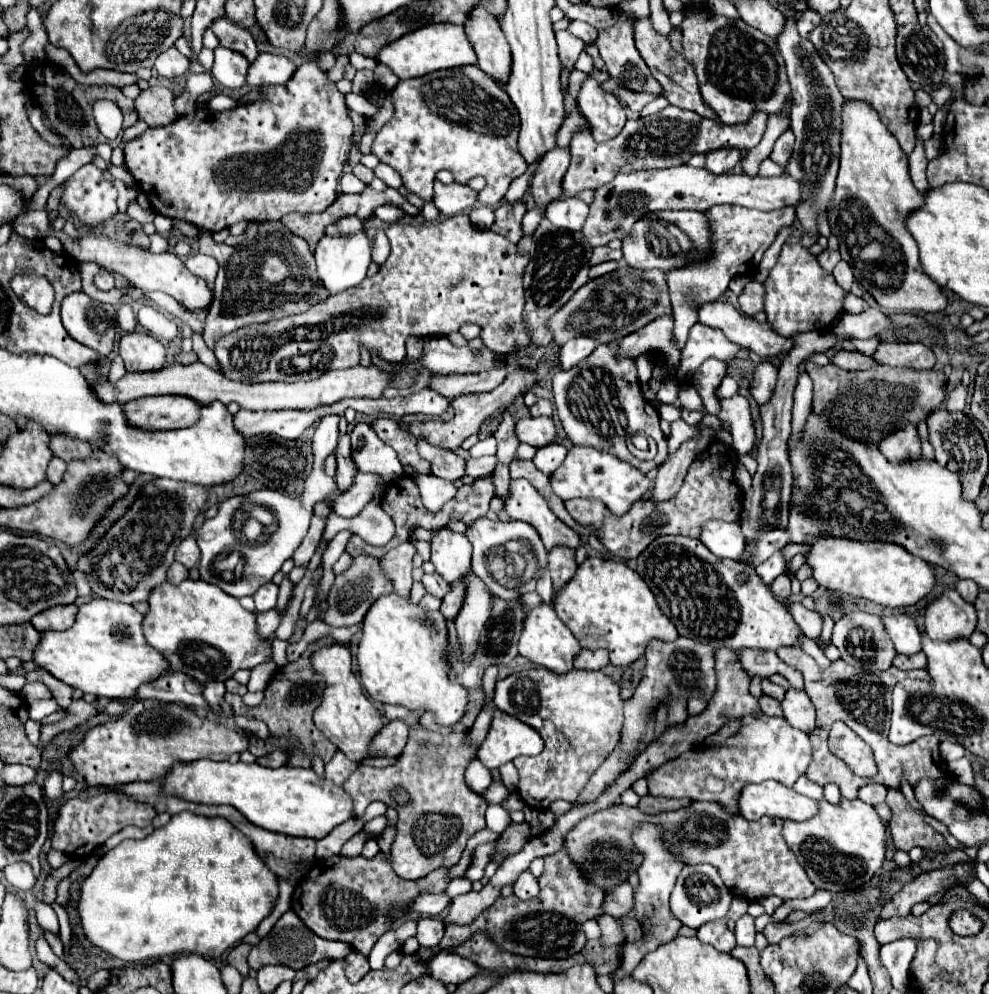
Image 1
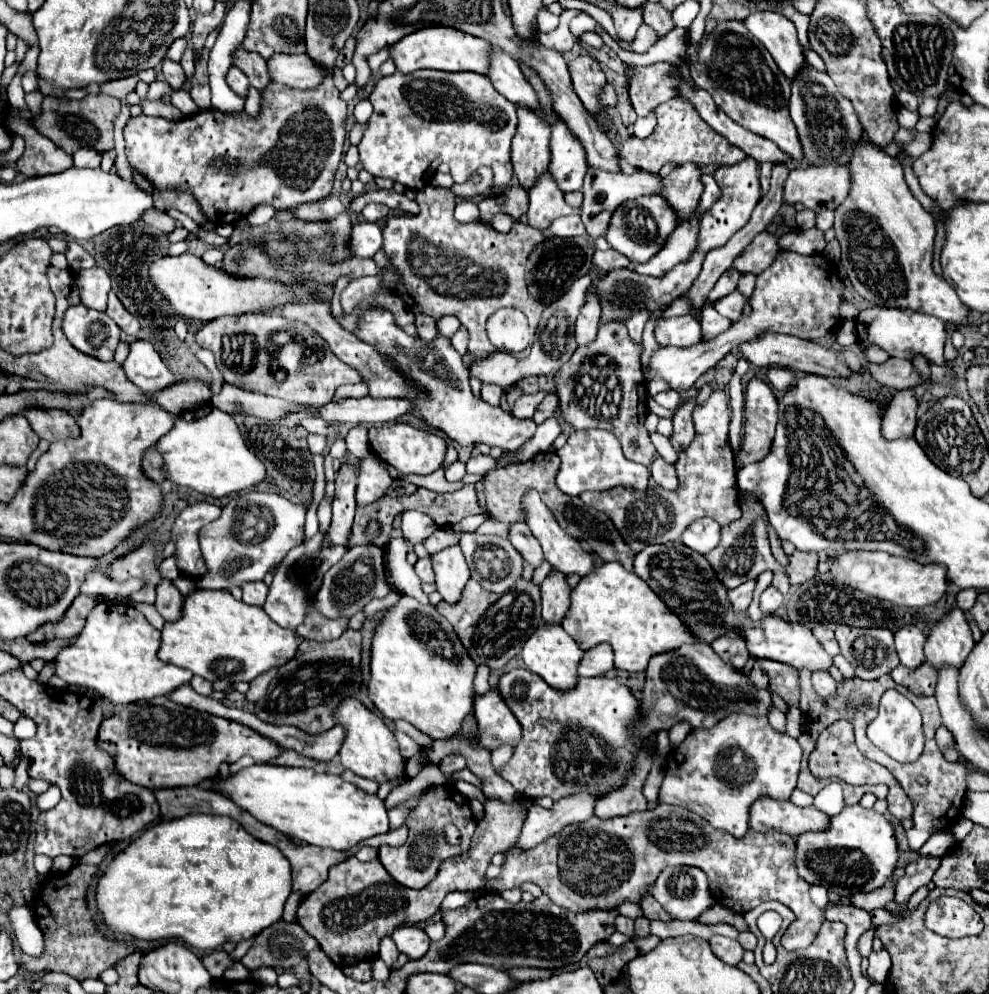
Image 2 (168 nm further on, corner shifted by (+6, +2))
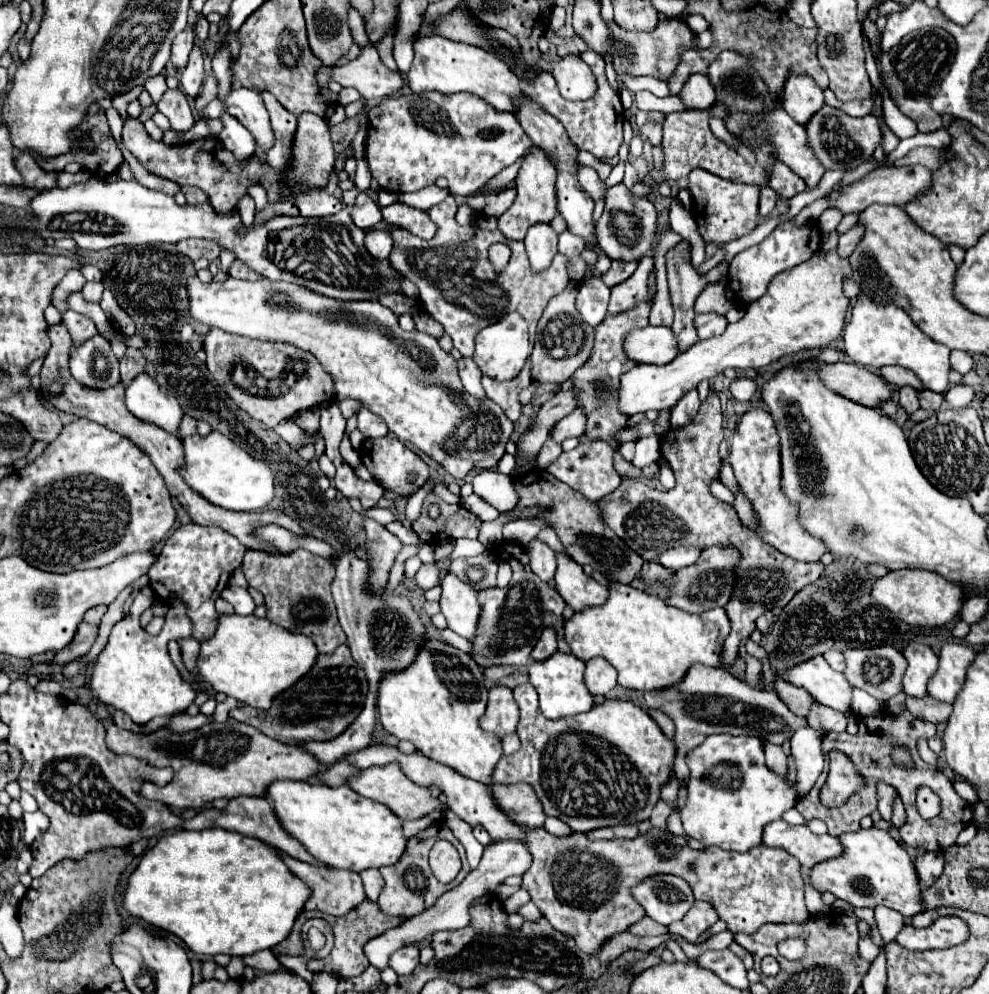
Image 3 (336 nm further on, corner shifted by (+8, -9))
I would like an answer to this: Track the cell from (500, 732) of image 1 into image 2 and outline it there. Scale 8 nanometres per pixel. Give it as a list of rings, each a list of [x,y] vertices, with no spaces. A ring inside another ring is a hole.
[[[489,688],[485,694],[475,698],[475,718],[483,748],[493,750],[503,744],[517,746],[521,738],[521,724],[503,702],[499,688]]]

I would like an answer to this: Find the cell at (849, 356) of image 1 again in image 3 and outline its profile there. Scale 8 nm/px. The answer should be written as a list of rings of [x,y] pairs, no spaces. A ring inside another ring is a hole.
[[[919,389],[917,397],[919,397],[919,403],[921,403],[921,409],[933,409],[933,411],[937,411],[943,405],[943,395],[935,393],[931,389]]]

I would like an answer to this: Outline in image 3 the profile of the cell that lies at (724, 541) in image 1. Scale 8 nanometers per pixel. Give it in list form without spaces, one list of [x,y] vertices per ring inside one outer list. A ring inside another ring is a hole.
[[[671,547],[663,555],[659,555],[657,561],[661,565],[677,571],[677,569],[693,565],[699,557],[701,557],[701,549],[699,547]]]

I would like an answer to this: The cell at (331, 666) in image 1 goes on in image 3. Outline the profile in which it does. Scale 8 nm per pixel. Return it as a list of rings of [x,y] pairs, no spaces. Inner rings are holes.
[[[389,763],[389,765],[385,765],[385,767],[377,767],[377,765],[375,765],[375,767],[367,767],[367,769],[359,771],[357,775],[351,775],[351,777],[347,779],[347,785],[349,785],[353,791],[357,791],[359,795],[363,795],[363,797],[367,797],[367,799],[373,799],[373,801],[377,801],[377,803],[387,805],[397,817],[401,817],[401,819],[405,819],[405,821],[407,821],[407,819],[423,817],[423,815],[427,815],[427,813],[431,813],[433,809],[439,807],[439,801],[437,801],[435,797],[431,797],[425,787],[419,787],[419,785],[415,785],[413,781],[409,781],[409,779],[405,777],[405,773],[397,767],[397,763]]]

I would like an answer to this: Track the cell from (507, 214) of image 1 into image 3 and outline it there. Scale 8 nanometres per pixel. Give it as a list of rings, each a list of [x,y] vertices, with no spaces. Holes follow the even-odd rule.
[[[505,189],[499,193],[487,193],[483,213],[493,215],[493,217],[501,217],[513,205],[513,201],[515,201],[515,189]]]

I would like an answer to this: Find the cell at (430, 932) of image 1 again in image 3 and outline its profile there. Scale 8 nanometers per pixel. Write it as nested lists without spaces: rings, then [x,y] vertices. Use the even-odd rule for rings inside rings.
[[[405,945],[391,955],[389,965],[397,971],[397,975],[411,975],[411,971],[419,965],[419,947]]]

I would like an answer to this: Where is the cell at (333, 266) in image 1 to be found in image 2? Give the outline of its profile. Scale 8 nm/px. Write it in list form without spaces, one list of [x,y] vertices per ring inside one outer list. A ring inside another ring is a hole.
[[[359,222],[351,230],[351,256],[373,258],[383,246],[383,232],[379,224]]]

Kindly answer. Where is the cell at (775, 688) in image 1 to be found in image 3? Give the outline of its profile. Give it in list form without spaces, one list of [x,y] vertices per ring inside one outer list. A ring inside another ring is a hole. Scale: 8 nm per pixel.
[[[765,741],[765,763],[769,763],[769,767],[773,767],[773,771],[787,775],[787,755],[783,753],[781,745]]]

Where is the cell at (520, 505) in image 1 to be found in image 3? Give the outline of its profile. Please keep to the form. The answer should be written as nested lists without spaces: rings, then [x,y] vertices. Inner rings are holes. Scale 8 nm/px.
[[[557,553],[557,571],[555,571],[555,587],[575,611],[581,611],[581,607],[605,603],[607,587],[599,585],[593,577],[583,573],[583,567],[571,559],[565,553]]]

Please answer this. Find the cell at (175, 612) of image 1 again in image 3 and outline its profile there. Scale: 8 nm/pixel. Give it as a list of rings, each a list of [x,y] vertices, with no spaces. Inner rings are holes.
[[[217,615],[217,627],[213,637],[203,639],[197,657],[199,679],[229,697],[239,699],[255,709],[269,709],[273,695],[291,687],[299,675],[305,675],[317,659],[317,647],[305,635],[293,635],[269,619],[259,619],[255,615]]]

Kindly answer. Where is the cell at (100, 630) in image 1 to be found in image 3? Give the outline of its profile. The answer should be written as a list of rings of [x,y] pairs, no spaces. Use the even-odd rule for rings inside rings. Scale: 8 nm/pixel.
[[[149,586],[141,589],[134,598],[129,614],[113,625],[111,637],[107,639],[103,651],[95,661],[89,681],[91,691],[99,697],[101,703],[123,709],[137,725],[145,725],[159,715],[185,711],[195,699],[193,687],[179,675],[167,653],[167,641],[189,637],[193,631],[193,621],[187,615],[187,605],[181,599],[175,598],[165,616],[163,631],[157,637],[151,637],[141,627],[140,615],[151,605],[152,596]]]

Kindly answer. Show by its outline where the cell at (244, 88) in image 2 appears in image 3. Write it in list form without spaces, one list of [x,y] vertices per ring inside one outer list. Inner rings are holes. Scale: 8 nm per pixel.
[[[234,89],[231,95],[223,101],[223,109],[229,111],[233,117],[237,117],[255,137],[259,147],[265,151],[269,143],[273,143],[273,133],[269,125],[267,109],[257,95],[257,91],[251,89]]]

